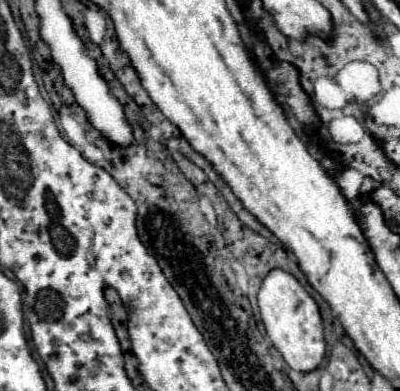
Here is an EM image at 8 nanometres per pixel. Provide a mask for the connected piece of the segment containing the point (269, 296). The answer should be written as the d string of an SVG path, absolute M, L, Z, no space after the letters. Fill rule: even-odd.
M274 269L262 281L258 293L258 307L260 307L260 317L266 327L266 333L272 345L284 357L284 361L294 371L314 371L324 359L326 343L322 335L320 311L316 301L310 297L310 293L296 281L296 277L292 277L282 269Z

